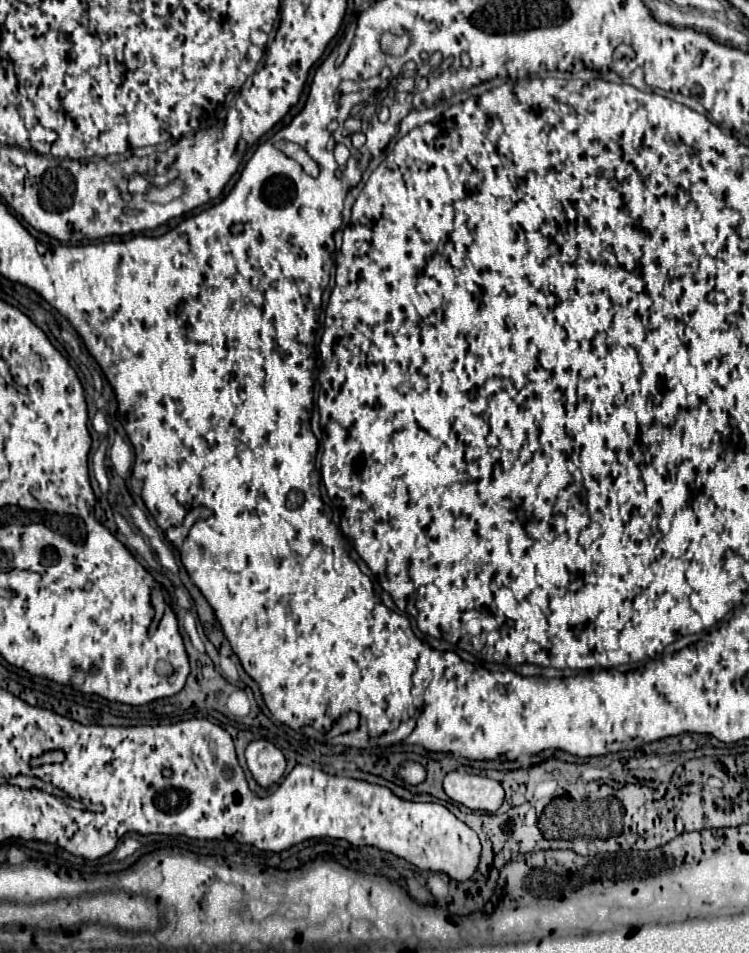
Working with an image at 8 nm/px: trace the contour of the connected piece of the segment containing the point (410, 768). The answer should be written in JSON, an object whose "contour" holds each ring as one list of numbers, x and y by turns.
{"contour":[[407,761,407,763,403,763,401,769,399,769,399,777,401,777,403,781,407,781,407,783,417,785,417,783,421,783,421,781,425,779,425,769,423,769,419,763]]}

